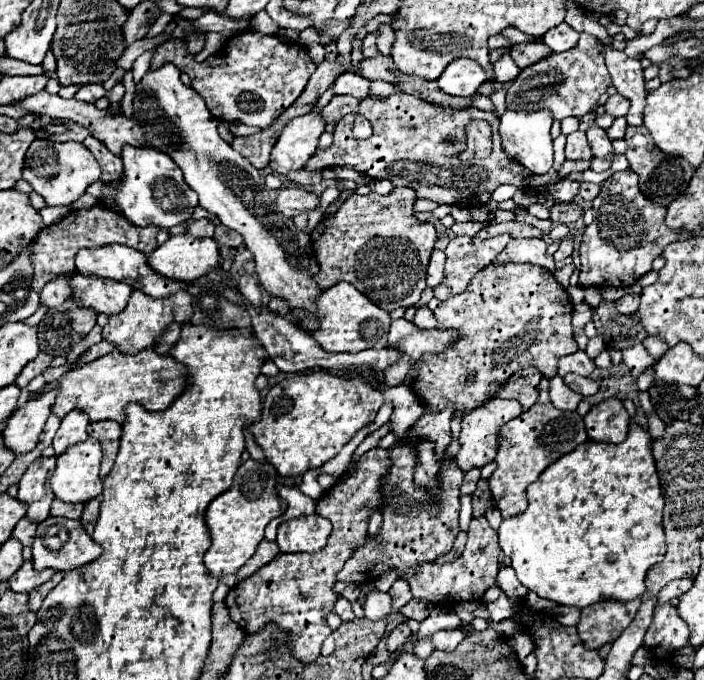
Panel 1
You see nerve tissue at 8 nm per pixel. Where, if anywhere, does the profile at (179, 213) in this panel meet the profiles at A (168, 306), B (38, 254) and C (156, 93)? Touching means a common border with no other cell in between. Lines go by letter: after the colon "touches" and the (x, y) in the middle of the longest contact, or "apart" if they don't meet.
A: apart
B: touches (134, 223)
C: touches (179, 167)

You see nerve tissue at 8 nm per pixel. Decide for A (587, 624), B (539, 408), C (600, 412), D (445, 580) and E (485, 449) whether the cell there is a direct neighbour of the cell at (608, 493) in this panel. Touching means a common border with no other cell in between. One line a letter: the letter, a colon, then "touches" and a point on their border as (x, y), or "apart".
A: touches (608, 599)
B: touches (539, 476)
C: touches (626, 433)
D: touches (498, 541)
E: apart

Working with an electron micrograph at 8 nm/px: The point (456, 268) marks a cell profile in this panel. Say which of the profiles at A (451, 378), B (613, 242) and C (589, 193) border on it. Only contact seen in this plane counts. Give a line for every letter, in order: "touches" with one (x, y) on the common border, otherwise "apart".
A: touches (468, 283)
B: apart
C: apart

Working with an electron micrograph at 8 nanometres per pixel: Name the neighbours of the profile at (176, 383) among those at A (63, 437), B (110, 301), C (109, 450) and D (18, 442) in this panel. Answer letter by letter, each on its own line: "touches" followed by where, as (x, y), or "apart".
A: touches (80, 410)
B: apart
C: touches (106, 419)
D: touches (55, 396)

